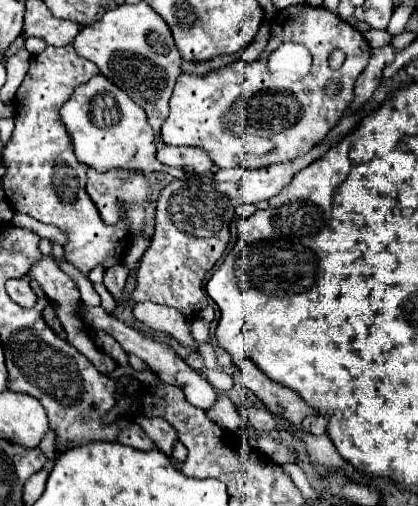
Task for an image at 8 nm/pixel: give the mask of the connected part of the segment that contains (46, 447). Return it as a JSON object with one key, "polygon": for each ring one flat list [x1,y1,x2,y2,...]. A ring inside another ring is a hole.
{"polygon":[[51,428,48,429,44,439,41,441,39,448,46,455,46,457,50,460,54,460,56,458,55,452,55,433]]}

